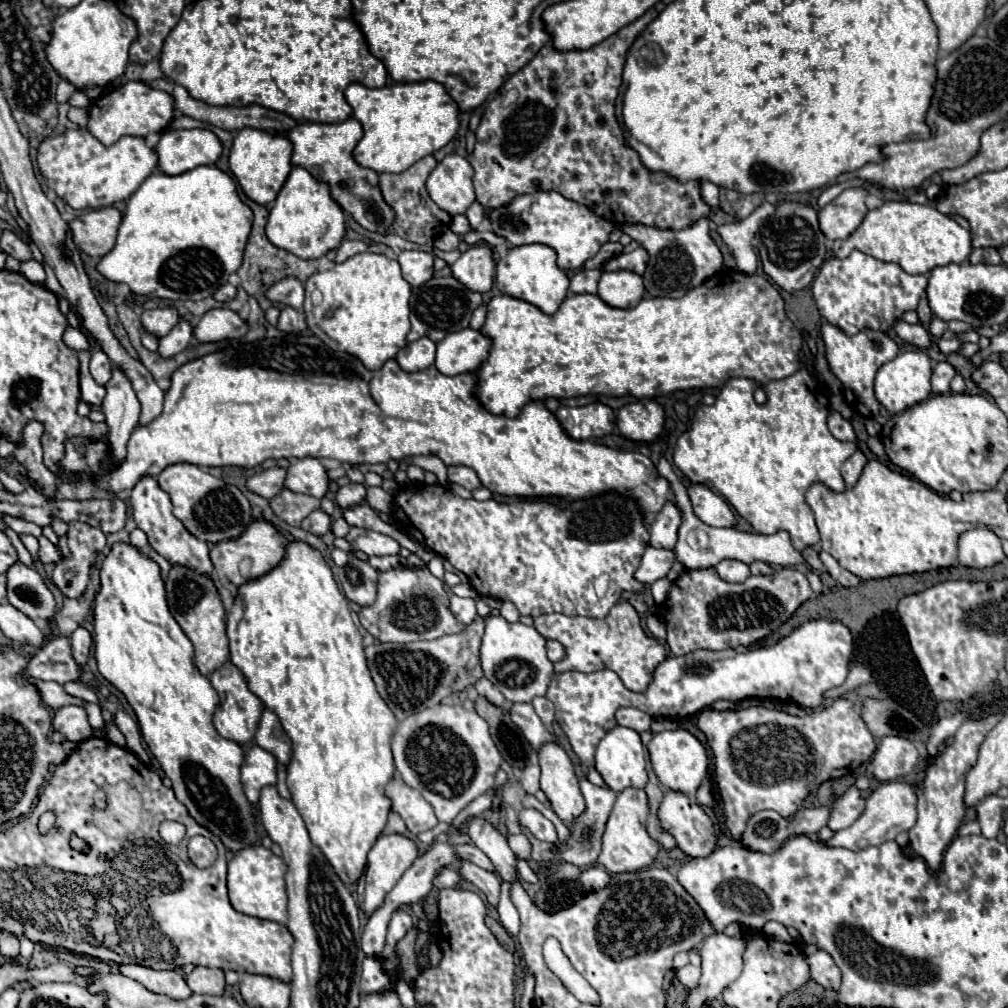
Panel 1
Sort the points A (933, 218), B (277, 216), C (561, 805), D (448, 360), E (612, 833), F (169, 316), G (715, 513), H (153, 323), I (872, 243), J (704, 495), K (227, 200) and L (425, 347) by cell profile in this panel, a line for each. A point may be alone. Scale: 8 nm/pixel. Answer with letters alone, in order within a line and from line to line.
A I
B
C
D
E
F H
G J
K
L

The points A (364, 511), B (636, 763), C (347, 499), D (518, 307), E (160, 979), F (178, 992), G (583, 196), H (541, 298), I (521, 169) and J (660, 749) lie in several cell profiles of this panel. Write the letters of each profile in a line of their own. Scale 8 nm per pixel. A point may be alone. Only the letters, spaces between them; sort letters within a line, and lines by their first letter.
A
B
C
D
E F
G I
H
J

